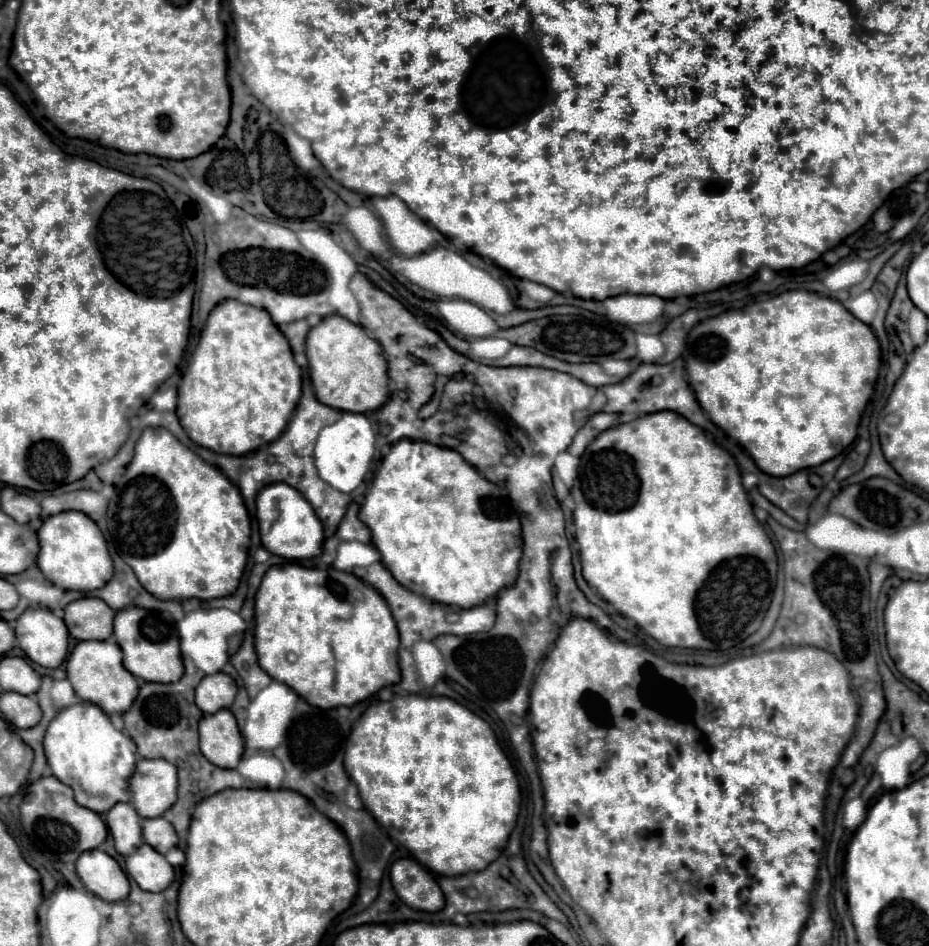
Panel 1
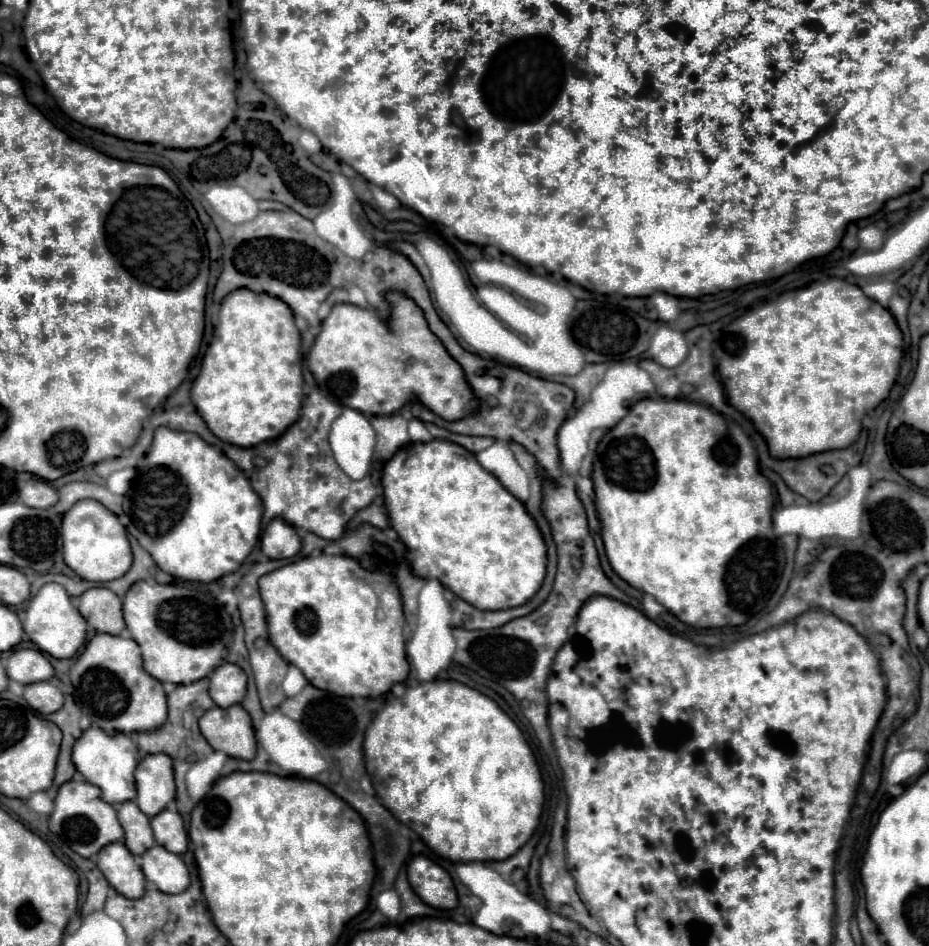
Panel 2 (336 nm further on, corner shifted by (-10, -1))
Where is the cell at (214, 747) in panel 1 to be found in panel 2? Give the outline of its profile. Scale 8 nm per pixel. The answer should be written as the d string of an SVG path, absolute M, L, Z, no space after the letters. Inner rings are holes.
M241 704L229 708L215 706L213 710L207 710L201 716L199 726L201 734L215 750L221 750L227 756L241 760L255 758L255 730L251 724L251 716Z

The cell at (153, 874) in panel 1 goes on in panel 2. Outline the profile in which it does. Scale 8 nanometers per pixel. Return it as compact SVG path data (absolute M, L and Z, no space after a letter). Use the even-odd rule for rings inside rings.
M153 846L141 856L141 870L157 890L165 894L179 894L189 888L189 872L181 856L169 854L163 846Z

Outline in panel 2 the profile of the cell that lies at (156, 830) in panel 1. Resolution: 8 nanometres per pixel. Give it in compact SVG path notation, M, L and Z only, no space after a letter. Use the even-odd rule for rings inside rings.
M165 808L161 814L151 818L155 840L173 854L183 854L187 850L187 832L183 818L173 808Z

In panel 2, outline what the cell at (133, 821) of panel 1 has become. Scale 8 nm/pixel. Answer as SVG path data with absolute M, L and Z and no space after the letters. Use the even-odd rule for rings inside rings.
M123 802L117 808L117 818L125 830L125 846L131 854L143 854L151 846L155 846L153 830L149 826L149 816L137 810L135 802Z

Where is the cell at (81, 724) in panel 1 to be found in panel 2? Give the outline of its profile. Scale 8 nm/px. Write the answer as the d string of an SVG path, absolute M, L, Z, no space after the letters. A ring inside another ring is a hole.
M91 726L77 740L77 746L73 746L73 762L75 762L77 770L85 776L87 782L101 788L101 798L105 802L117 804L117 802L135 800L137 788L135 788L133 770L139 762L139 756L137 756L137 746L133 744L133 740L127 734L109 736L101 728Z

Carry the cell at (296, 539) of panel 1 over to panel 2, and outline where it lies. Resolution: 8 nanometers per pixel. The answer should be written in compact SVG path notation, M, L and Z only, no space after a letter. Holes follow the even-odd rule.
M281 518L271 520L271 524L265 528L261 538L263 554L273 560L291 558L299 552L299 548L301 548L301 538L297 536L295 528Z

